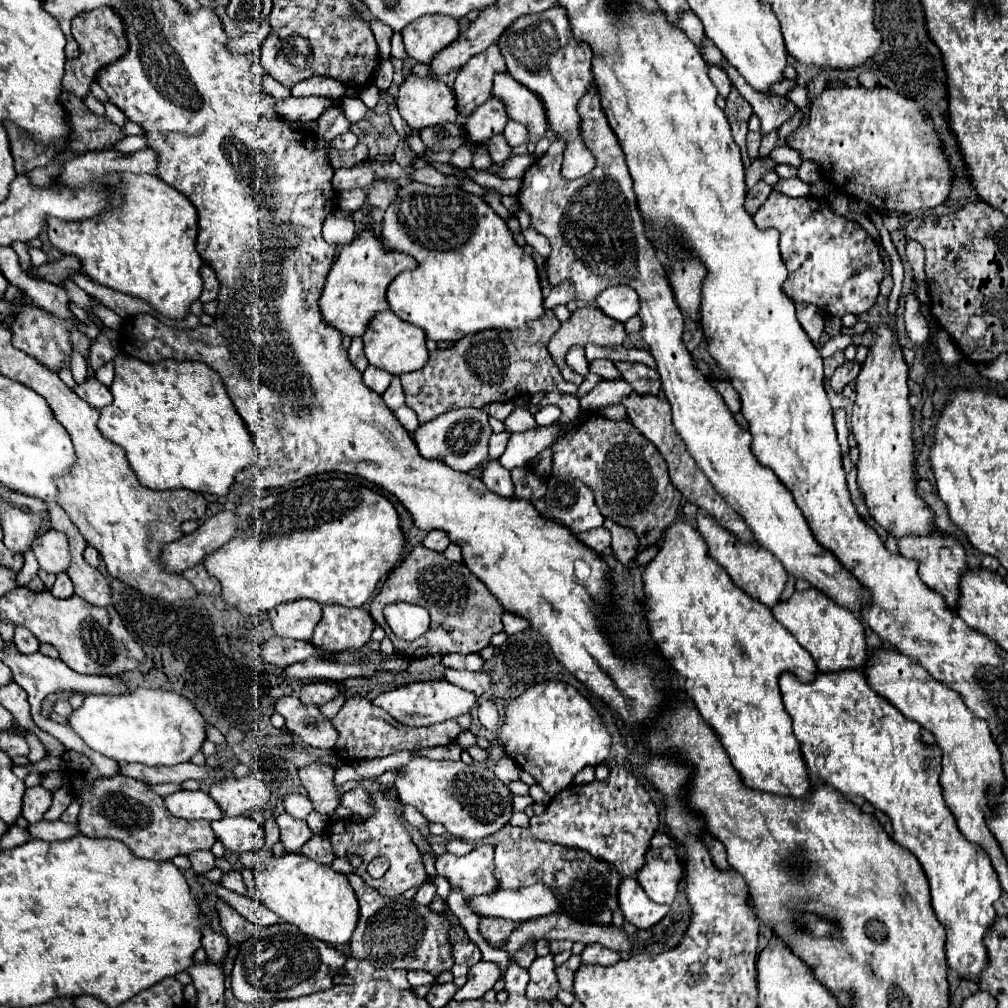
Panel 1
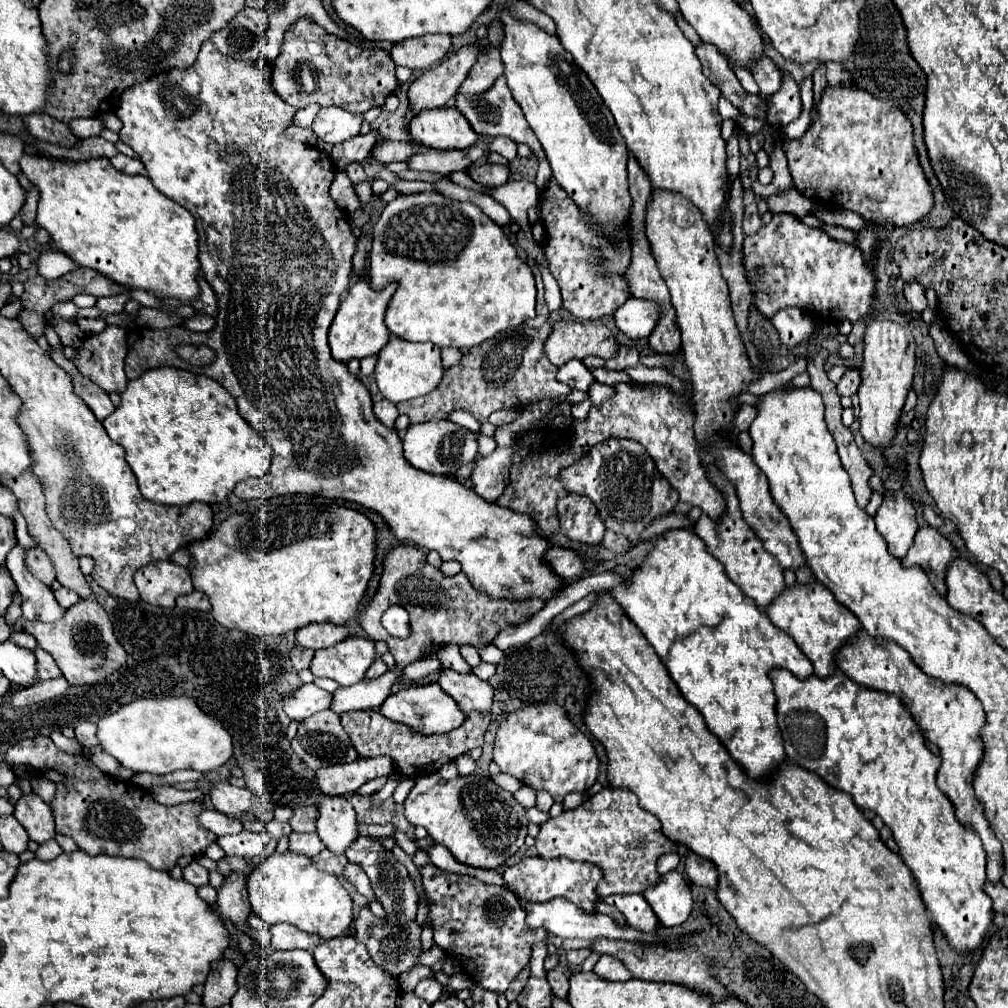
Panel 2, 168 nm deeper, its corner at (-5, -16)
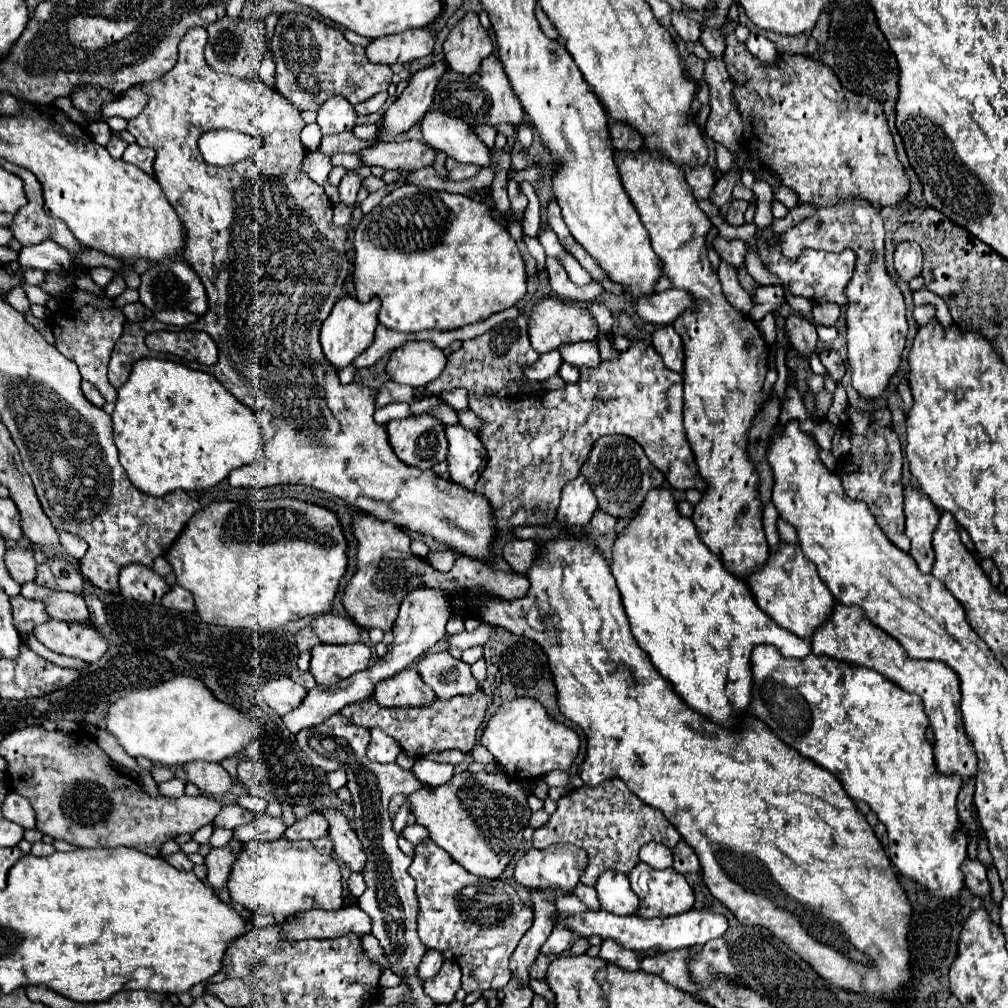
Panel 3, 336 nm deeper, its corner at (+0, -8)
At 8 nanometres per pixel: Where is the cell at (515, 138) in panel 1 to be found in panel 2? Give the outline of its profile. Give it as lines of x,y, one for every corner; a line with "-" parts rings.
497,136
491,144
491,152
499,152
501,156
505,156
511,162
517,156
517,142
513,142
511,138
505,138
505,136

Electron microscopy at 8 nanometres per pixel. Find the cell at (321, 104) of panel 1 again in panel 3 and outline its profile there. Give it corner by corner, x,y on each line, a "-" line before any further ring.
332,96
318,110
318,126
322,134
338,134
344,130
352,130
356,126
356,110
342,96

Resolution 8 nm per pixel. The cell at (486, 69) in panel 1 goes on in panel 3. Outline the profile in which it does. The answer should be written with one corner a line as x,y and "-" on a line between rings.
468,12
450,30
444,42
444,54
448,66
458,74
474,74
482,58
492,54
490,34
482,28
478,14

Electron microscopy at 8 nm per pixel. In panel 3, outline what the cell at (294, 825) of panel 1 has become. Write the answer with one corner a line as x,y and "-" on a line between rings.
312,812
300,820
296,820
286,832
284,836
290,838
290,840
316,840
316,838
322,838
328,834
328,820
318,814
318,812

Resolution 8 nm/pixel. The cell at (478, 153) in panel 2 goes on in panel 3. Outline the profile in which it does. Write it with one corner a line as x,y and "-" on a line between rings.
376,140
372,146
358,152
364,166
382,166
384,170
420,170
432,166
434,150
424,142
404,140
404,142
382,142

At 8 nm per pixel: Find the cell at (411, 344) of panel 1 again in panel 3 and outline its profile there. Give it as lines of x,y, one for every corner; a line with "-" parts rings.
408,342
396,348
386,366
390,378
398,384
424,388
440,376
446,366
446,356
432,342

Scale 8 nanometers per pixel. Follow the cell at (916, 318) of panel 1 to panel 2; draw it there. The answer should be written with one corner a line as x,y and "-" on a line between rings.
907,282
905,284
905,298
911,304
913,312
917,312
921,316
921,312
927,308
927,300
925,300
925,290
923,286
919,286
919,282

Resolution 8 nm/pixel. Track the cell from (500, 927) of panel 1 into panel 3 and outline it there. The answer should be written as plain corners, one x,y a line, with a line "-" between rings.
432,840
420,842
416,846
414,862
410,866
410,876
416,880
416,896
420,902
420,916
418,916
418,936
426,948
434,950
450,950
462,968
462,988
470,992
484,992
484,990
502,990
510,980
508,960
518,946
518,940
530,928
532,912
530,908
518,898
516,890
510,882
504,880
486,880
478,876
470,876
456,864
442,848
438,848

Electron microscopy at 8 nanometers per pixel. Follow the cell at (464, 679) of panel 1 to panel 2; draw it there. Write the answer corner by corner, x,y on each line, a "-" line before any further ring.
443,670
439,676
441,688
461,706
463,712
489,712
493,704
493,686
475,674
457,674

